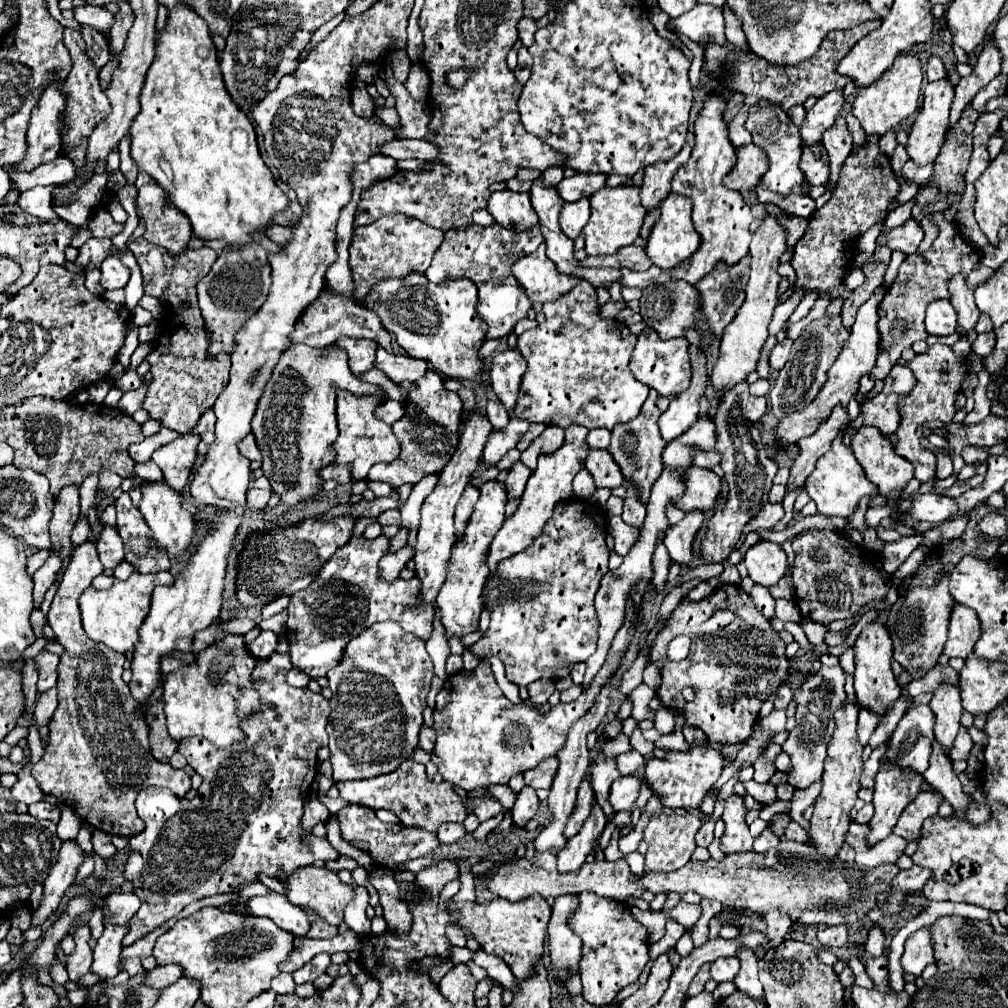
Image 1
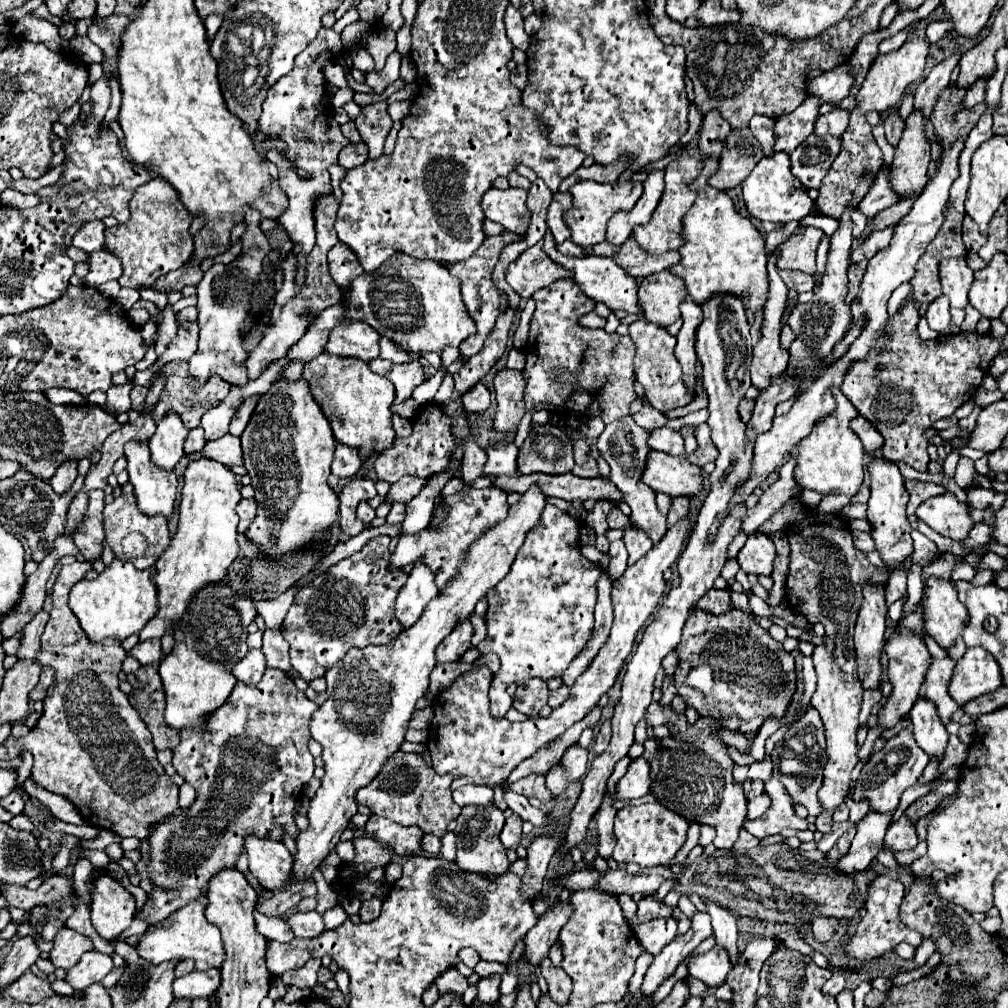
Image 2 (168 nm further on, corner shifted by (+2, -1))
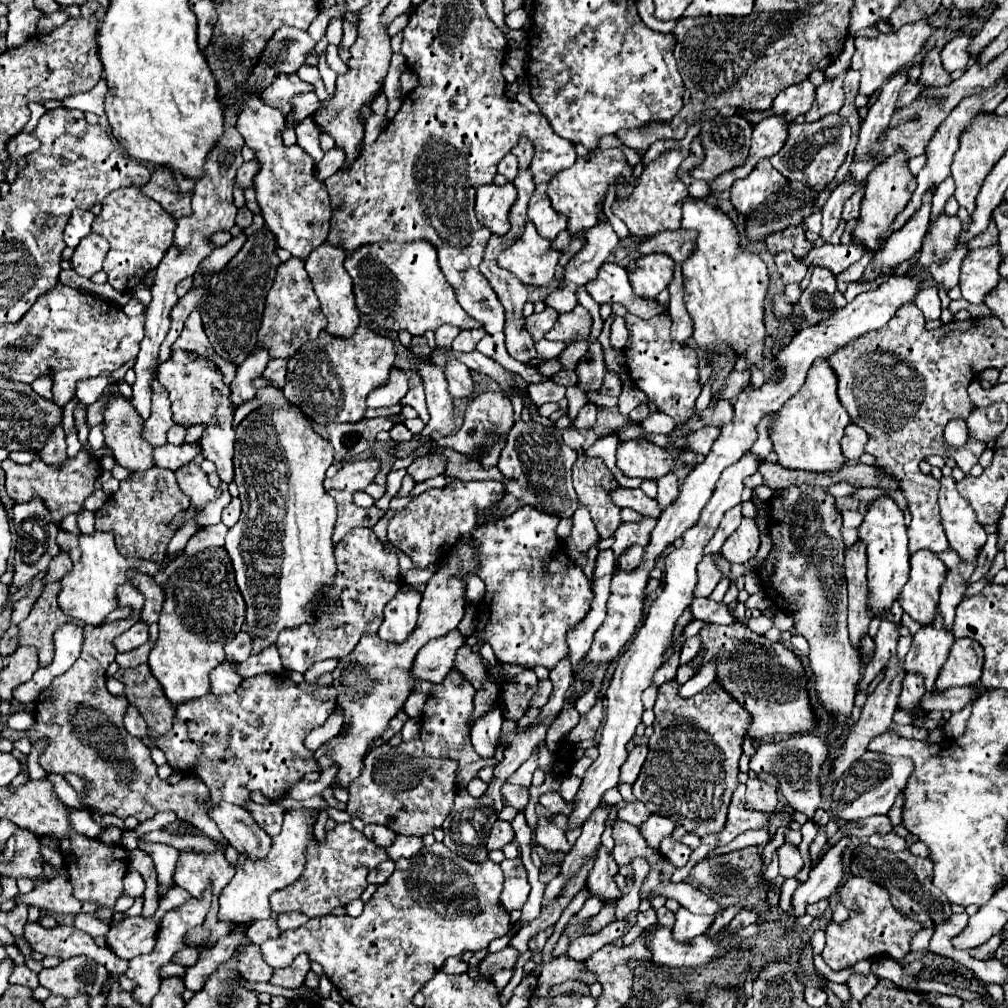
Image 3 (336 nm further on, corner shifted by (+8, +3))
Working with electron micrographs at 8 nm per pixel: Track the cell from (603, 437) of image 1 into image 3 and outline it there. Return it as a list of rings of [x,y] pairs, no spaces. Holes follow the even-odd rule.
[[[586,404],[580,408],[576,420],[574,420],[574,428],[576,430],[586,430],[586,428],[592,428],[596,422],[596,406],[592,404]]]

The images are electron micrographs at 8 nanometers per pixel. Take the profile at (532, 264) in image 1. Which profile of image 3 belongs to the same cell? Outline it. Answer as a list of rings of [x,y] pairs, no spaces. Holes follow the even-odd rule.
[[[528,220],[522,238],[498,256],[498,266],[512,272],[526,286],[546,286],[554,278],[558,258],[560,252],[552,250],[550,242]]]

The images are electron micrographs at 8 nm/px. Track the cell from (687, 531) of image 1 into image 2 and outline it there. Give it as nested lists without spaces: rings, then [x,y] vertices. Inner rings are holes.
[[[686,496],[672,498],[672,506],[670,506],[670,512],[668,512],[668,526],[676,524],[680,518],[688,516],[688,512],[690,512],[690,500]]]

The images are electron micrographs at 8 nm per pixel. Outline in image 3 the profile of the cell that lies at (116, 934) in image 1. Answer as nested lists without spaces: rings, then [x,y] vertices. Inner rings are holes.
[[[76,956],[62,960],[56,968],[44,968],[40,976],[40,984],[52,990],[52,994],[72,998],[82,992],[96,996],[102,990],[108,970],[94,962],[88,956]]]

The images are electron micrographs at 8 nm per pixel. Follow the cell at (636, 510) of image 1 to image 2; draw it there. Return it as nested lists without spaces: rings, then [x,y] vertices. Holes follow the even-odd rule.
[[[630,526],[630,528],[626,528],[624,544],[626,544],[626,550],[628,550],[628,564],[634,564],[652,546],[652,540],[642,530],[636,530],[636,528]]]

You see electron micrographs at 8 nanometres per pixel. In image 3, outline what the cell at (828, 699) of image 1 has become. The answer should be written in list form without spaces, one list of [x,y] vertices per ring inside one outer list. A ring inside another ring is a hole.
[[[790,736],[790,740],[778,744],[778,742],[762,742],[758,746],[758,752],[750,760],[750,768],[754,772],[768,772],[774,774],[780,782],[780,792],[786,798],[786,802],[798,810],[804,812],[808,818],[814,816],[822,802],[820,794],[820,768],[826,760],[826,746],[820,736]]]

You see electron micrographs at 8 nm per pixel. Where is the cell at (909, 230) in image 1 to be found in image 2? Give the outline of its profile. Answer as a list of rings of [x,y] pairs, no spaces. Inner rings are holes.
[[[886,228],[882,232],[872,232],[858,248],[852,250],[850,262],[856,264],[862,260],[870,260],[878,250],[882,250],[882,248],[886,248],[886,244],[890,244],[892,234],[894,234],[894,228]]]

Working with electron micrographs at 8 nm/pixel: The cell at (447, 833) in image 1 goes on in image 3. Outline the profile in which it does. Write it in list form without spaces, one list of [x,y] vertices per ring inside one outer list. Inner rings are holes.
[[[396,836],[394,844],[386,850],[388,856],[392,860],[398,860],[398,858],[412,858],[416,852],[420,852],[422,848],[422,838],[420,836]]]

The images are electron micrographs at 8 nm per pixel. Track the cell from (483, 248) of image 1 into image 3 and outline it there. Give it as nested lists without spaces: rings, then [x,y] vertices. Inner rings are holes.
[[[484,328],[460,332],[460,334],[454,338],[454,342],[452,342],[452,350],[472,352],[472,350],[476,350],[476,344],[480,342],[480,338],[482,338],[482,336],[484,336]]]

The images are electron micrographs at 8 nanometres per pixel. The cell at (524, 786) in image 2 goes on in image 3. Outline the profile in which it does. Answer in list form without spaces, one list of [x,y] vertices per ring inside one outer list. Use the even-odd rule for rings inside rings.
[[[504,784],[502,786],[502,796],[516,810],[524,810],[526,804],[528,804],[528,800],[530,800],[530,788],[526,788],[526,786],[514,786],[514,784]]]

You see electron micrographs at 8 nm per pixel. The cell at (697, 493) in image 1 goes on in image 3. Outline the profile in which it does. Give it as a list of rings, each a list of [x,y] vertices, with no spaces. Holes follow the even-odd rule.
[[[646,440],[622,442],[616,452],[618,468],[632,478],[658,480],[674,470],[674,454]]]

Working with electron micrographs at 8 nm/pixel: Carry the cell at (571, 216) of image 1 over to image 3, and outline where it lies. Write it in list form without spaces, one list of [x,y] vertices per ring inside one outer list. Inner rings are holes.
[[[538,184],[528,202],[528,220],[534,222],[538,234],[546,240],[554,240],[558,232],[566,230],[566,220],[560,216],[546,194],[546,184]]]

